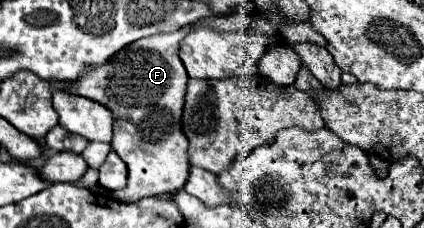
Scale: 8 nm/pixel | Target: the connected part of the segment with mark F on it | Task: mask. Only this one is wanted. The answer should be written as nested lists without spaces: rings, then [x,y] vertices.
[[[192,26],[136,40],[126,50],[118,52],[114,60],[96,66],[96,70],[76,80],[72,88],[72,94],[76,92],[92,98],[108,106],[114,114],[112,150],[116,150],[128,166],[126,188],[112,192],[112,198],[120,202],[138,202],[146,196],[176,192],[188,180],[188,138],[182,130],[188,74],[178,58],[178,46],[188,28]]]

